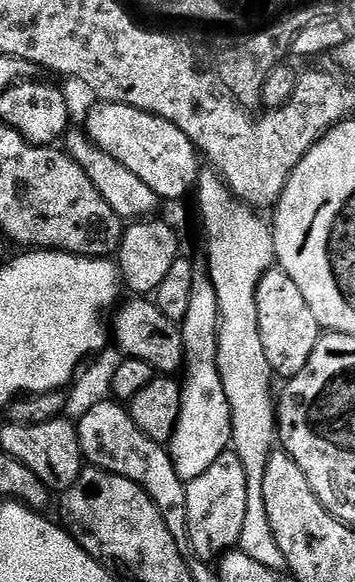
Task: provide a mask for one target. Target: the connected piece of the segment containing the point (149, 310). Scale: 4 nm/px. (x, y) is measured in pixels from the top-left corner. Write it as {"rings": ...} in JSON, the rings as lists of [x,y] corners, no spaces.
{"rings":[[[131,297],[128,300],[128,303],[123,301],[118,304],[114,312],[115,320],[109,323],[113,343],[119,346],[120,356],[139,359],[155,373],[182,372],[185,367],[185,345],[180,324],[169,321],[169,317],[165,317],[165,313],[161,313],[159,306],[150,298]]]}

